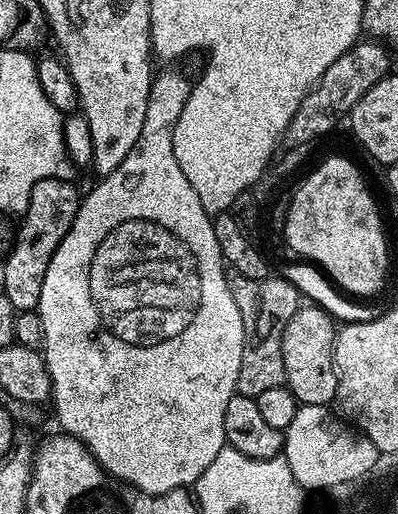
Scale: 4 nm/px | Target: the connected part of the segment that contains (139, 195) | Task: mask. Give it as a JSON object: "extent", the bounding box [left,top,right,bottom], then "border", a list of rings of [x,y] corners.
{"extent":[38,70,244,494],"border":[[[168,70],[165,74],[157,73],[152,80],[150,88],[150,100],[148,101],[148,111],[146,112],[146,124],[142,126],[142,136],[138,138],[138,144],[132,150],[130,156],[122,162],[119,168],[110,175],[101,177],[100,183],[93,188],[89,194],[83,195],[80,203],[80,211],[74,220],[74,224],[70,228],[70,232],[66,232],[66,236],[62,240],[62,244],[58,244],[58,248],[54,252],[54,256],[50,260],[50,268],[46,270],[46,276],[42,282],[42,292],[40,293],[40,304],[38,313],[42,316],[42,328],[46,328],[46,344],[43,348],[44,363],[50,372],[50,380],[52,381],[52,396],[50,399],[51,405],[56,405],[56,418],[60,421],[59,429],[63,433],[68,434],[72,438],[79,440],[88,451],[98,460],[98,464],[102,469],[111,474],[113,478],[122,482],[131,482],[133,486],[137,486],[142,492],[147,494],[165,494],[171,490],[183,490],[192,488],[197,485],[205,477],[207,469],[214,460],[214,456],[220,454],[220,450],[226,445],[224,440],[224,421],[226,420],[226,404],[230,404],[233,394],[236,393],[236,385],[238,384],[238,368],[242,368],[242,352],[244,351],[244,325],[242,324],[242,312],[238,308],[238,304],[232,295],[232,287],[230,285],[229,275],[224,275],[226,271],[226,263],[222,252],[218,248],[218,236],[214,232],[214,218],[207,208],[202,204],[202,200],[198,196],[198,192],[194,192],[194,188],[190,184],[190,180],[186,180],[186,172],[182,172],[182,164],[178,164],[178,156],[174,148],[174,132],[176,126],[180,122],[180,117],[189,109],[193,83],[188,83],[188,78],[184,74],[179,74],[176,70]]]}

